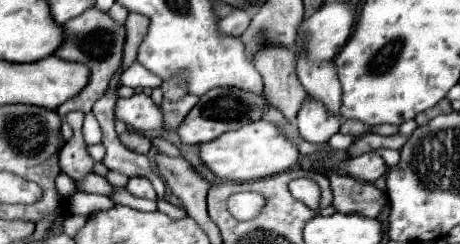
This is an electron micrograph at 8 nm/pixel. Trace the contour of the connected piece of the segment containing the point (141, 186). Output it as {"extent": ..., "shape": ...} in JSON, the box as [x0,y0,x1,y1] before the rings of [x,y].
{"extent":[126,176,156,200],"shape":[[[140,176],[130,178],[128,184],[126,184],[126,190],[128,190],[132,196],[156,200],[156,192],[154,192],[154,188],[152,188],[152,184],[150,184],[148,178],[140,178]]]}

